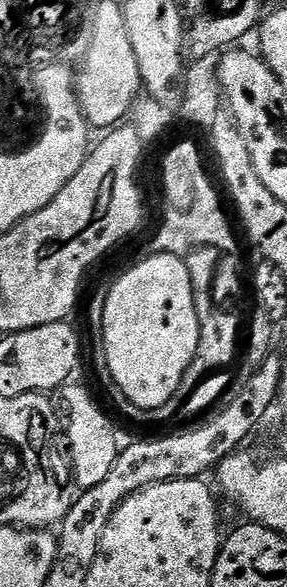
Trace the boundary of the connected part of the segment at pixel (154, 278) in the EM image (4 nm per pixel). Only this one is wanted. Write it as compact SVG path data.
M155 251L154 256L139 262L130 268L110 288L106 296L106 305L102 308L102 347L106 350L108 370L124 394L136 406L144 409L156 409L164 406L177 392L185 372L196 358L200 346L200 320L197 318L196 302L193 298L192 278L188 266L181 256L170 252Z

